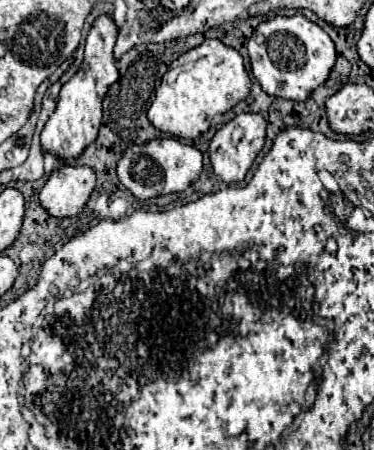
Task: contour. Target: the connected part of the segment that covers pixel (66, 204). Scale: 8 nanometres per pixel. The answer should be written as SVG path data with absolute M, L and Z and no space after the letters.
M63 165L51 173L39 191L39 201L53 217L77 215L95 187L95 171L87 165Z

